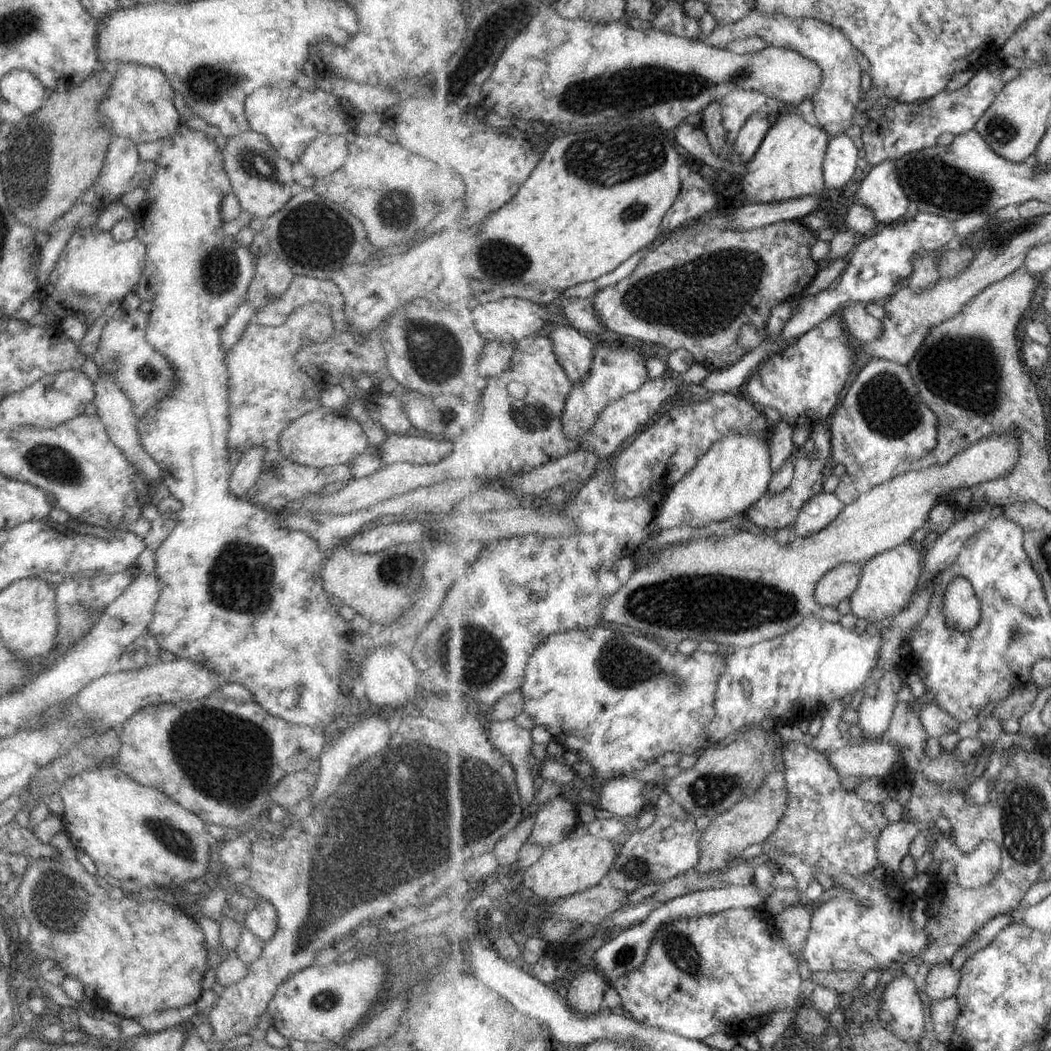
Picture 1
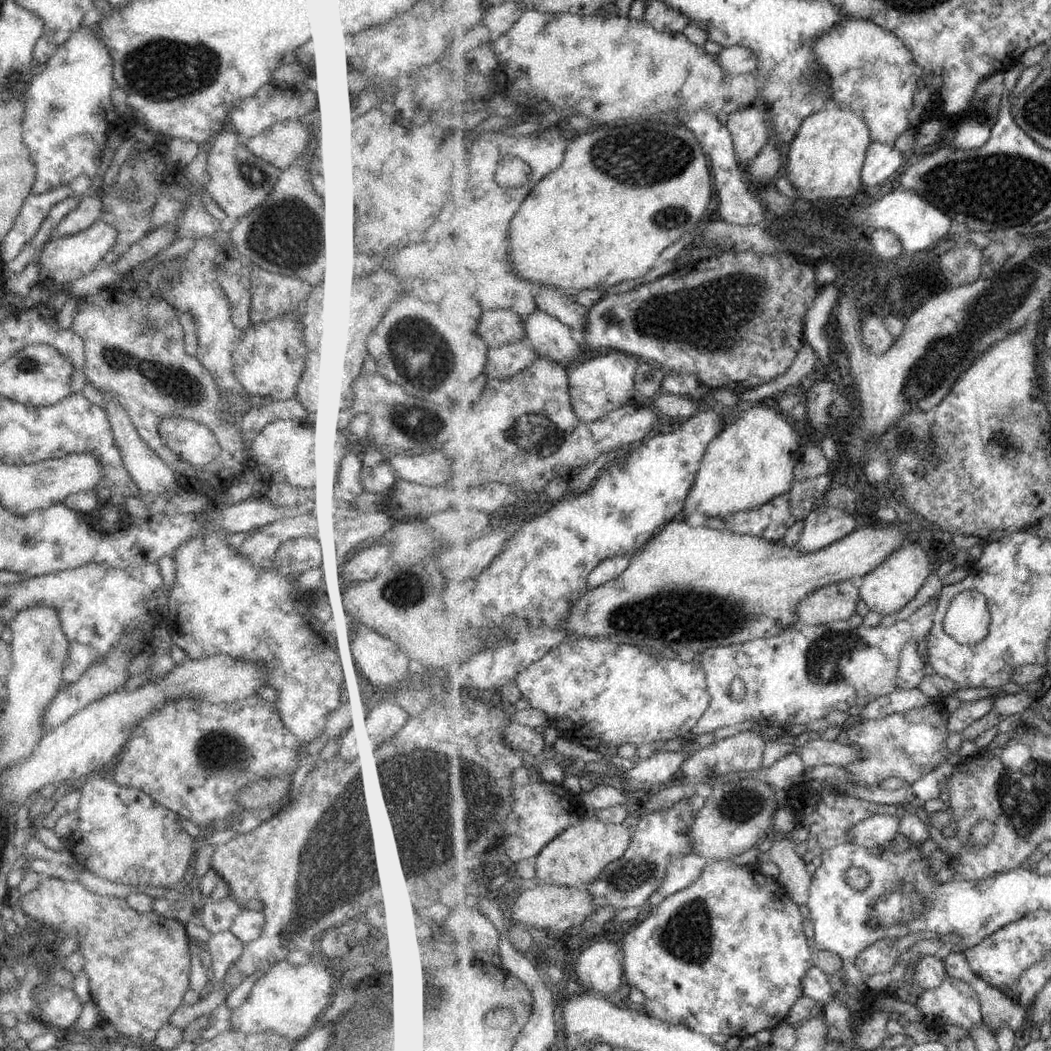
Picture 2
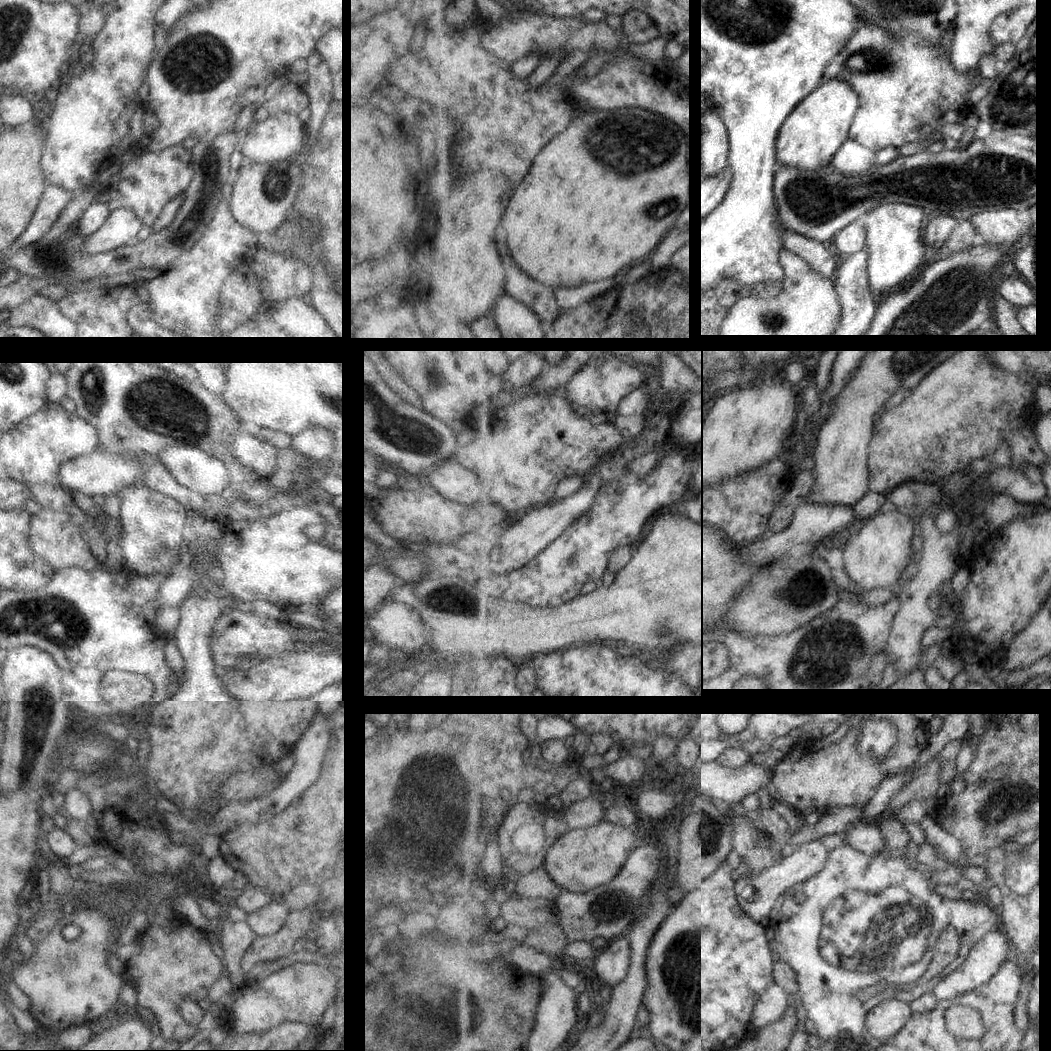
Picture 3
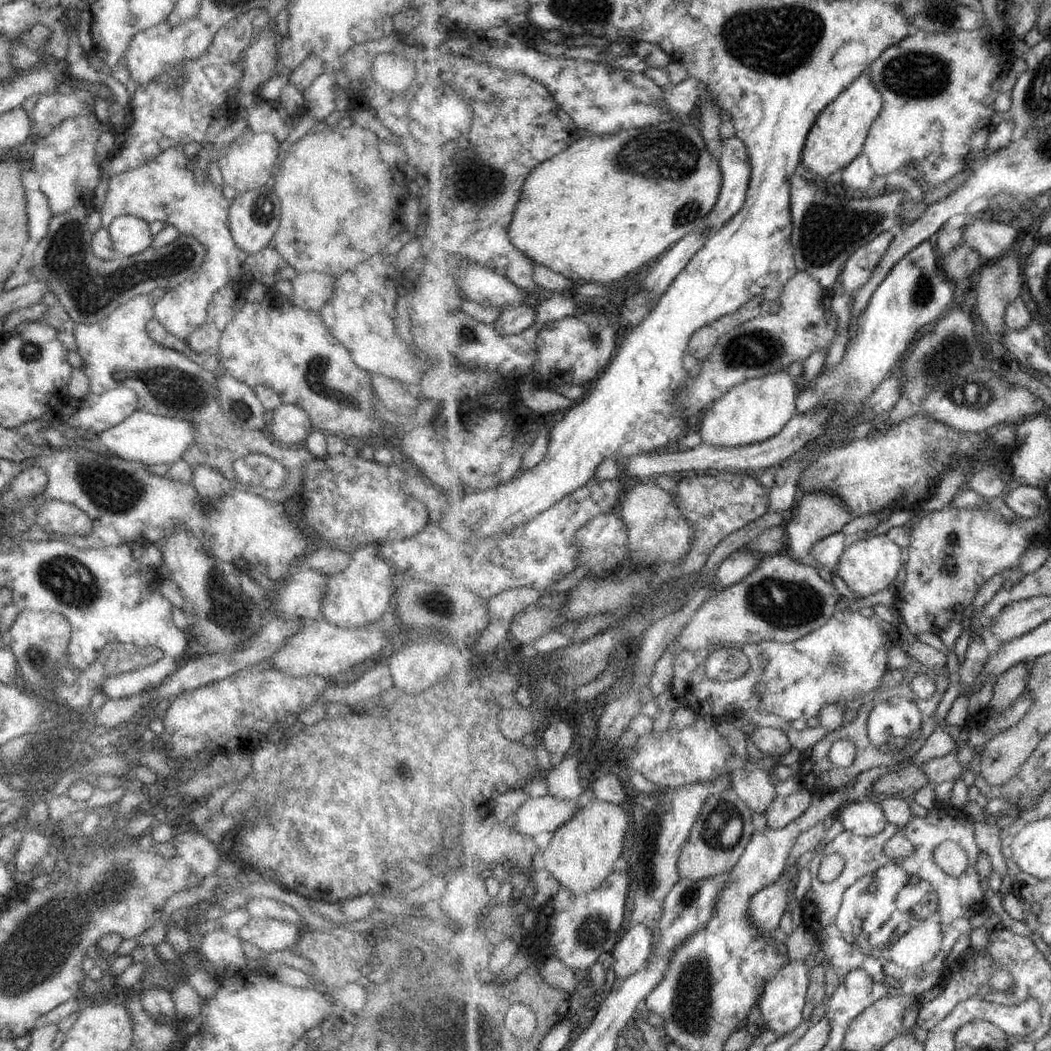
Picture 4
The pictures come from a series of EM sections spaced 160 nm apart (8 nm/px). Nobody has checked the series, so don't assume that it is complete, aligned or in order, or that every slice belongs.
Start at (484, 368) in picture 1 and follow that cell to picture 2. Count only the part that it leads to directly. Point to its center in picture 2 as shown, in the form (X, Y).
(504, 363)

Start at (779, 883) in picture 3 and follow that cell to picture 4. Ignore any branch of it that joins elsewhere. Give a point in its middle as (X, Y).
(767, 908)

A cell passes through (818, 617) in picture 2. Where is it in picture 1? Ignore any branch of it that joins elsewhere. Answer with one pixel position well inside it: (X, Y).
(841, 584)

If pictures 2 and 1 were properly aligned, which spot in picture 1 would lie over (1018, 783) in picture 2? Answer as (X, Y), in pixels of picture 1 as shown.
(1012, 793)

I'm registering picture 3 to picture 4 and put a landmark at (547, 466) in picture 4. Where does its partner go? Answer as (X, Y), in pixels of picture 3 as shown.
(567, 488)

